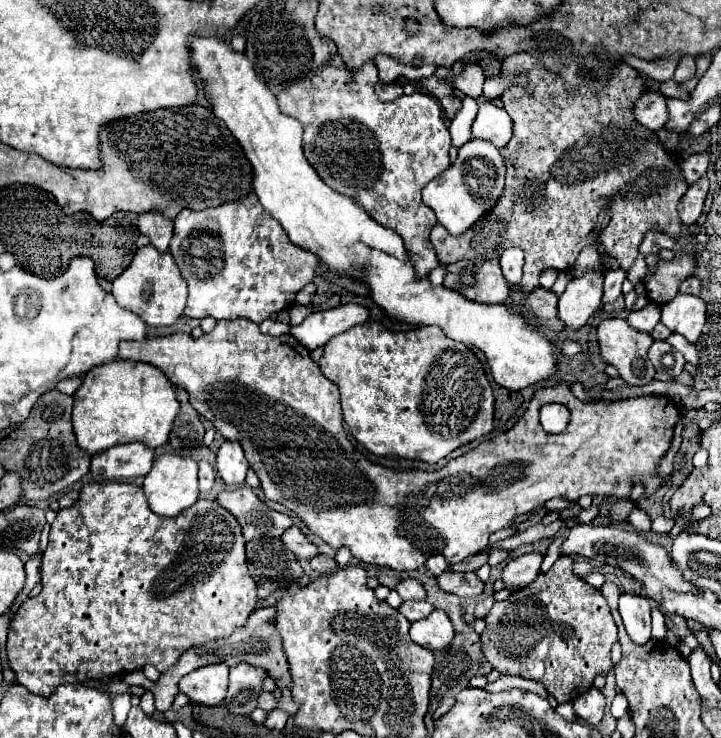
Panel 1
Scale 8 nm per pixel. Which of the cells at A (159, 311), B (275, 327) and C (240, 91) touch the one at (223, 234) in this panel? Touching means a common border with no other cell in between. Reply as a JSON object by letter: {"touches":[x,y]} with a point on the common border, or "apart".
{"A":{"touches":[182,278]},"B":{"touches":[265,318]},"C":{"touches":[284,229]}}

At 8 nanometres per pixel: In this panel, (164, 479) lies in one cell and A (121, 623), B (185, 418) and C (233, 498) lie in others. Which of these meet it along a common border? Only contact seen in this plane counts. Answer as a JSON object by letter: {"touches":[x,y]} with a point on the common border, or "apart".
{"A":{"touches":[159,514]},"B":{"touches":[180,455]},"C":"apart"}

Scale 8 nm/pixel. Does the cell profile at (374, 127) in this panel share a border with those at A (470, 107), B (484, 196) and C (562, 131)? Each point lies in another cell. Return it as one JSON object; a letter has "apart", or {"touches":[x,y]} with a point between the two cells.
{"A":{"touches":[449,133]},"B":{"touches":[422,189]},"C":{"touches":[433,246]}}

